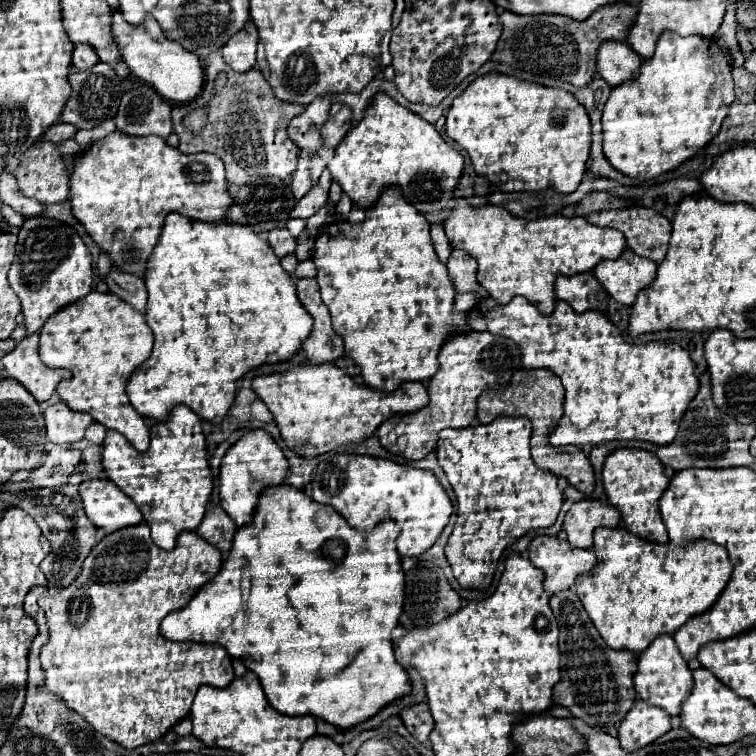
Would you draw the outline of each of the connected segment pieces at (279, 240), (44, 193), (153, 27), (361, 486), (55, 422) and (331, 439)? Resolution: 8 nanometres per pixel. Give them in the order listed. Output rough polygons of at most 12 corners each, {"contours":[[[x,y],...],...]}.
{"contours":[[[272,230],[268,244],[278,258],[296,252],[288,230]],[[36,142],[16,180],[40,204],[68,198],[68,170],[54,142]],[[154,18],[112,34],[136,78],[174,104],[202,92],[200,58]],[[330,454],[312,500],[352,528],[394,520],[400,560],[440,538],[452,502],[432,470]],[[66,404],[44,412],[48,440],[74,444],[84,438],[92,416]],[[336,364],[258,376],[286,446],[326,452],[428,406],[422,382],[392,394]]]}

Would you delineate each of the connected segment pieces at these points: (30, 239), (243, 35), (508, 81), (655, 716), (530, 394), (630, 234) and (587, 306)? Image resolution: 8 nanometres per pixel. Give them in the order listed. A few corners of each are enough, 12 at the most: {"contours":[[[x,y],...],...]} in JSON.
{"contours":[[[26,218],[8,280],[30,336],[90,292],[72,226]],[[252,20],[222,48],[234,72],[256,64],[258,28]],[[476,78],[446,134],[502,192],[584,178],[590,118],[570,92]],[[636,700],[618,728],[636,752],[672,728],[662,710]],[[518,370],[510,386],[478,398],[478,420],[526,416],[538,440],[562,418],[562,382]],[[644,206],[600,210],[586,220],[620,230],[628,248],[660,264],[672,224]],[[592,272],[560,276],[556,298],[578,314],[606,312],[610,294]]]}

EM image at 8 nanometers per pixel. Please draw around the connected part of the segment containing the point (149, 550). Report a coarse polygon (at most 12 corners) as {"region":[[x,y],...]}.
{"region":[[196,532],[98,542],[42,596],[46,688],[132,750],[226,688],[219,644],[160,622],[212,580]]}

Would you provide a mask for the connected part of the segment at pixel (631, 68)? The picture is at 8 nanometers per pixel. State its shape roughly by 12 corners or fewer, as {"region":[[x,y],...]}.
{"region":[[626,42],[598,50],[598,74],[614,88],[640,74]]}

